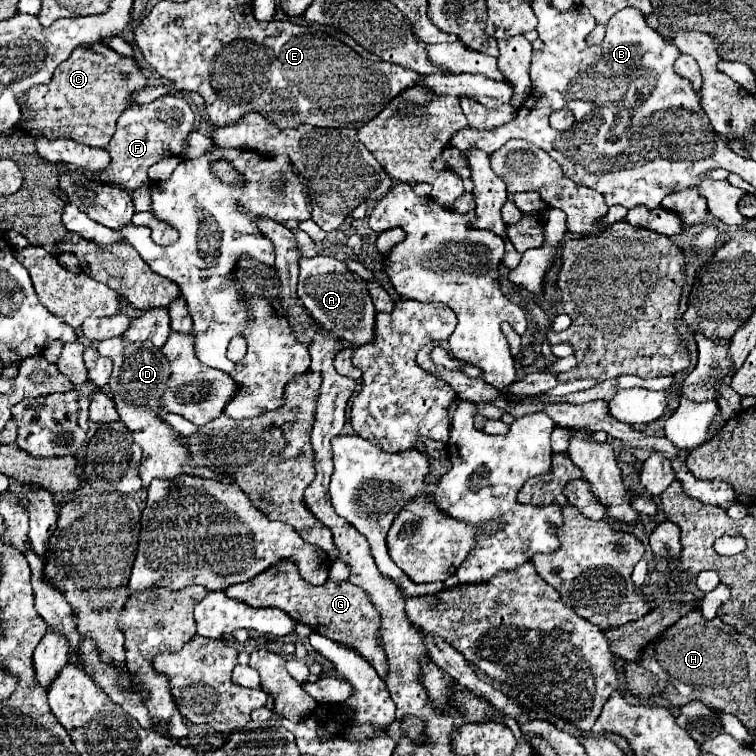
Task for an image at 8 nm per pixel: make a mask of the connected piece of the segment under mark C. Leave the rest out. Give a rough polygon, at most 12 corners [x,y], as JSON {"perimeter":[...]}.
{"perimeter":[[102,42],[28,92],[28,132],[104,148],[148,78]]}

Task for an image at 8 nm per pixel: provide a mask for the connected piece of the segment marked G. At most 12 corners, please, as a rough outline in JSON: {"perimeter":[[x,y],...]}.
{"perimeter":[[280,560],[226,594],[274,606],[358,652],[382,680],[380,612],[360,586],[314,586]]}

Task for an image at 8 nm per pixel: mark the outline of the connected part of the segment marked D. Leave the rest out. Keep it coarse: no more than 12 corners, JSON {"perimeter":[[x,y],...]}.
{"perimeter":[[144,340],[94,344],[110,356],[110,394],[142,448],[144,488],[178,474],[234,482],[192,464],[160,418],[164,352]]}

